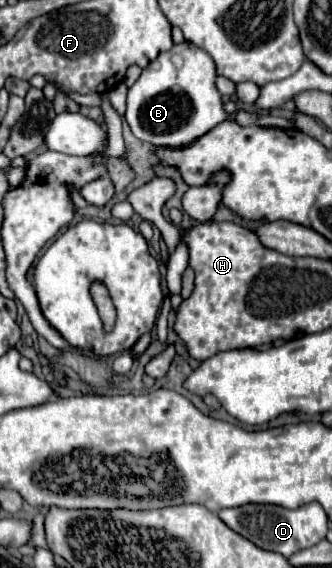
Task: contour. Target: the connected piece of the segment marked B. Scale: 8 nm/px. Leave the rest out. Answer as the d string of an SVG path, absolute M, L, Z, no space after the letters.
M191 42L175 44L169 52L163 52L157 60L153 60L147 68L143 68L137 82L129 88L125 120L131 126L131 132L143 142L151 142L155 146L171 146L171 148L187 146L197 138L201 138L203 134L207 134L227 118L221 94L217 94L217 88L213 86L215 76L217 72L213 60L209 58L209 54L205 54L205 50L197 50L197 46L193 46Z

